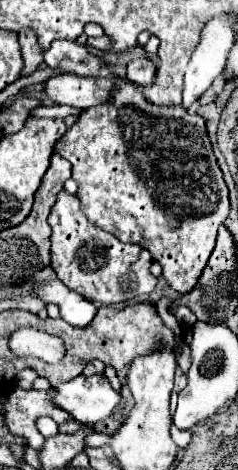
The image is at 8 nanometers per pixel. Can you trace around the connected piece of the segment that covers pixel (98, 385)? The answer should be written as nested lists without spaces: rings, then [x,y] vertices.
[[[78,376],[50,388],[54,390],[52,402],[82,424],[96,424],[108,418],[122,402],[122,396],[110,388],[106,376]]]

